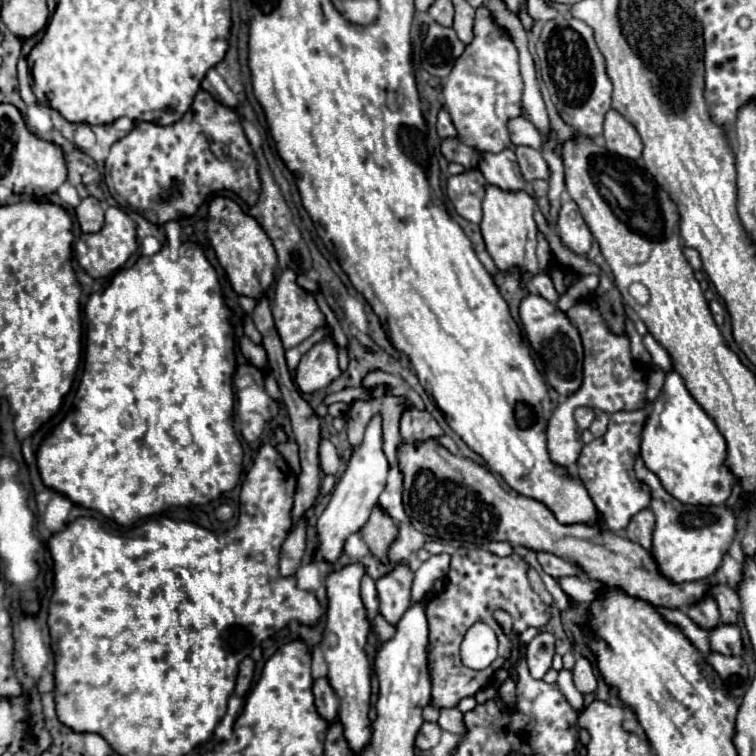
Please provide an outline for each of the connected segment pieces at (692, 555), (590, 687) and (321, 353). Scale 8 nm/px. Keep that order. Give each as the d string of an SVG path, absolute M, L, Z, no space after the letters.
M636 456L634 472L636 478L650 488L652 496L650 510L656 514L656 526L650 554L658 564L658 572L670 582L696 582L714 574L736 534L734 510L726 506L686 506L678 502L662 488L658 476L644 466L640 456Z
M570 648L570 652L576 656L576 666L574 666L574 670L572 670L576 690L578 690L578 692L582 692L582 694L592 694L592 692L596 690L596 686L598 686L592 664L588 662L588 658L578 656L578 654L574 652L574 648Z
M330 336L316 342L300 360L296 368L296 386L300 392L314 392L326 388L334 378L342 374L338 366L338 346Z

